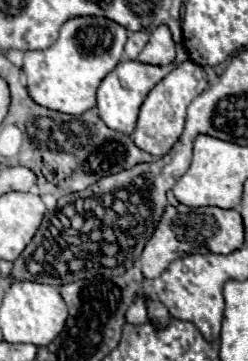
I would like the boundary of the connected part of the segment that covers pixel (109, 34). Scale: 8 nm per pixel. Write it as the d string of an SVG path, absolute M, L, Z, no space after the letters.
M72 17L68 19L56 43L40 51L24 51L24 71L30 97L48 107L70 115L82 115L96 105L100 81L124 59L126 29L108 17Z

